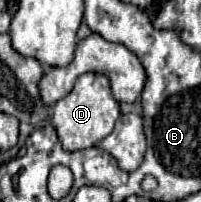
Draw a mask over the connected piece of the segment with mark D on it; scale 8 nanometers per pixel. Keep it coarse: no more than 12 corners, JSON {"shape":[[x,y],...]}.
{"shape":[[83,73],[53,105],[65,151],[95,147],[121,117],[109,79]]}

